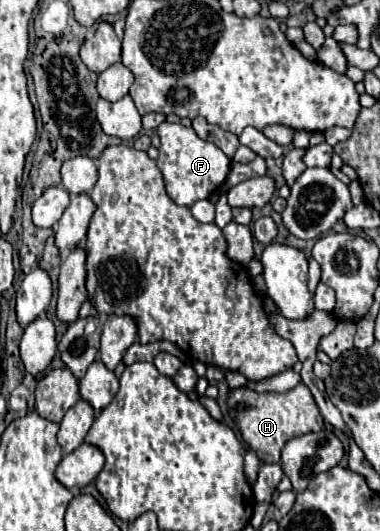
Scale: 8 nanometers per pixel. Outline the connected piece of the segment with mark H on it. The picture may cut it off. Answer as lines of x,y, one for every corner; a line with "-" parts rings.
299,383
295,389
287,393
255,393
247,387
231,389
227,395
227,407
231,419
237,423
243,441
257,453
261,461
277,463
281,447
297,437
311,431
321,431
325,421
319,413
319,407
307,389
307,385

